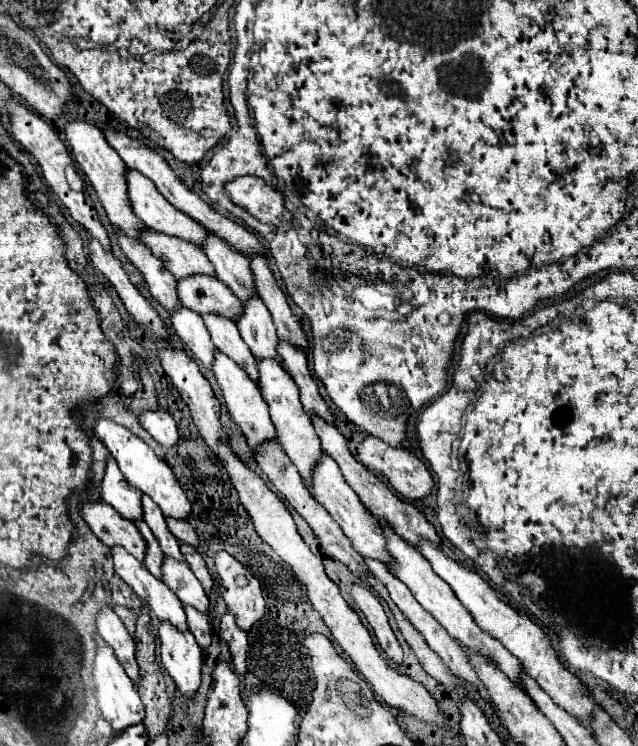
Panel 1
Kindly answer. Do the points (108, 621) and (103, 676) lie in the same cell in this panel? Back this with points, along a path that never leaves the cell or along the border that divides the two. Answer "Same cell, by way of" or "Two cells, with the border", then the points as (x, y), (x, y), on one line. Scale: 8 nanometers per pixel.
Two cells, with the border (102, 640), (106, 642), (106, 644), (114, 651), (114, 654), (116, 655), (118, 662), (126, 671), (126, 674), (137, 684)

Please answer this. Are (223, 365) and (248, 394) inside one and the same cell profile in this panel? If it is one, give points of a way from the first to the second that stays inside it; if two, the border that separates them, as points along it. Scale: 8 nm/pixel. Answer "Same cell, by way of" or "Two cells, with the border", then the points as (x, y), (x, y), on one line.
Same cell, by way of (233, 379)

